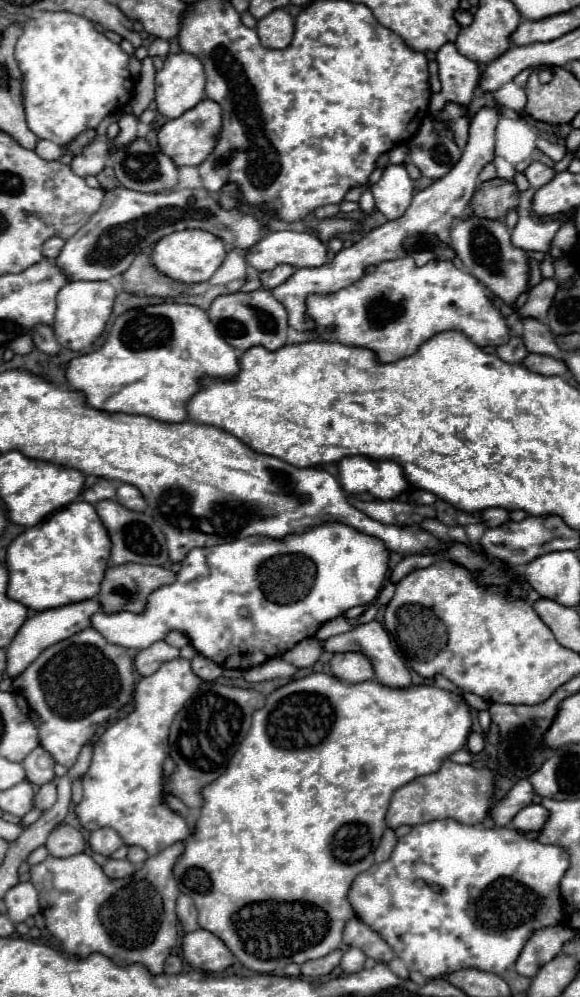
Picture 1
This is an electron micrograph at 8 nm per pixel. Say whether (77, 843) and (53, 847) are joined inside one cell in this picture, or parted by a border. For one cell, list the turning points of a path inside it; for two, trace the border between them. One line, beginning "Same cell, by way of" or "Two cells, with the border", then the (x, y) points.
Same cell, by way of (66, 837)

